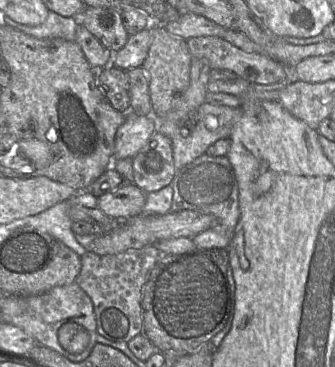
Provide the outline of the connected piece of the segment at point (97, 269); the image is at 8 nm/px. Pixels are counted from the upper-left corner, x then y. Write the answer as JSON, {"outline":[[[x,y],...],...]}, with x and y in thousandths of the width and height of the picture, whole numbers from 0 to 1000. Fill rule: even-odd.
{"outline":[[[457,668],[328,695],[257,684],[242,700],[242,736],[227,774],[269,809],[293,910],[340,932],[382,932],[427,907],[424,785],[472,706],[490,689]]]}

